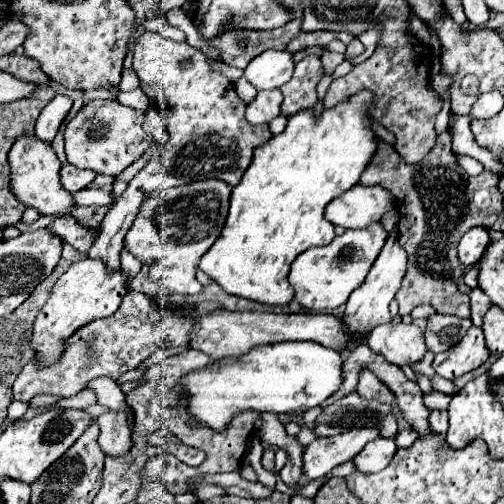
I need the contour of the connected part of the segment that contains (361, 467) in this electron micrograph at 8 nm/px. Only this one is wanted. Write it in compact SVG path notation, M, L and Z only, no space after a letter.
M374 439L372 443L366 443L366 447L352 459L356 471L360 473L378 473L382 471L396 453L396 443L392 439Z

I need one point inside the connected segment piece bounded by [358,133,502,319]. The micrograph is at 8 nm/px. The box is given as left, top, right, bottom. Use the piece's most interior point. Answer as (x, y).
(437, 201)

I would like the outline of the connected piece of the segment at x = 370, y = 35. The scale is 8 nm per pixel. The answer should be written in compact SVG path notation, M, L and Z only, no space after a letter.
M382 24L374 25L372 28L361 34L358 38L365 47L364 53L358 57L346 57L346 61L350 61L352 65L358 65L362 61L366 61L374 52L376 45L380 39Z

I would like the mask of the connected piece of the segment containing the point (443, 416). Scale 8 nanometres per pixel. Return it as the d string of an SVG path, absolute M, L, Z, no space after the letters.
M432 411L428 417L428 425L434 433L444 435L448 429L448 413L446 411Z

